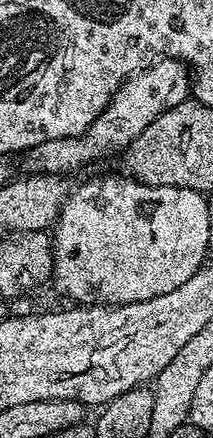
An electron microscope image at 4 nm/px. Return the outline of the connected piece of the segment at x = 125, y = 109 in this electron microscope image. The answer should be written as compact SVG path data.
M162 59L149 64L141 71L136 71L130 79L126 79L121 90L114 95L107 109L99 113L97 120L82 135L43 141L31 148L33 155L32 174L68 176L68 171L77 171L88 163L93 163L111 151L120 152L129 146L155 117L159 117L167 109L186 102L191 95L191 71L182 60Z

